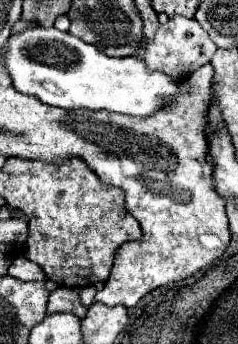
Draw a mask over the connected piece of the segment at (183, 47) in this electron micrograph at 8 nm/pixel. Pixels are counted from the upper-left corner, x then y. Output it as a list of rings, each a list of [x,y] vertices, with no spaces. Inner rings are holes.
[[[174,16],[156,30],[152,40],[148,40],[148,44],[142,50],[142,60],[150,70],[160,70],[172,78],[188,78],[190,72],[208,64],[214,52],[216,44],[210,40],[208,32],[202,30],[202,26],[196,20]]]

